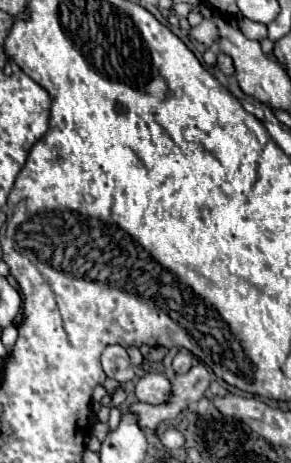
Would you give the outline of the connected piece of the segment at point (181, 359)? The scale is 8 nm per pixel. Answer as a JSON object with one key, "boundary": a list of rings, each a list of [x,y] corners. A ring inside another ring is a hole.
{"boundary":[[[181,350],[181,352],[173,358],[173,370],[175,370],[177,374],[185,374],[185,372],[189,372],[191,364],[193,364],[193,354],[187,352],[187,350]]]}

